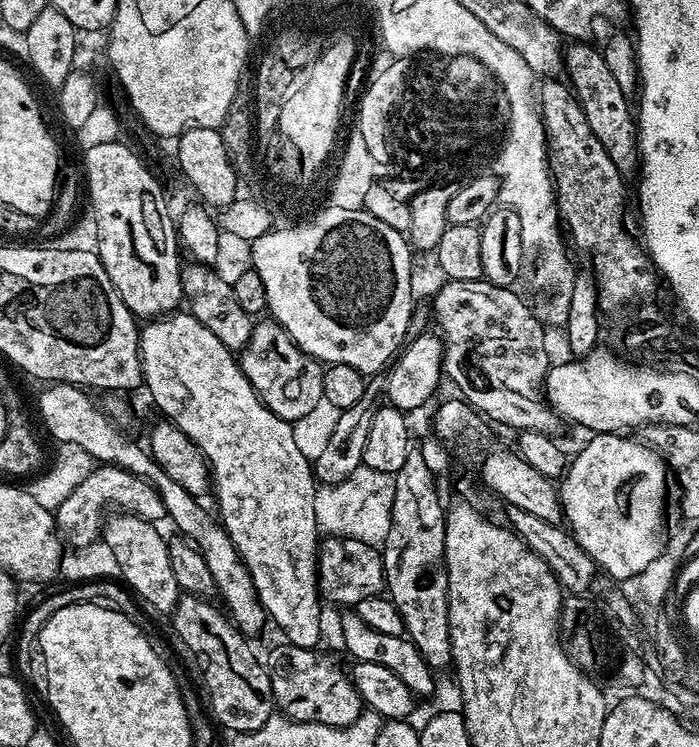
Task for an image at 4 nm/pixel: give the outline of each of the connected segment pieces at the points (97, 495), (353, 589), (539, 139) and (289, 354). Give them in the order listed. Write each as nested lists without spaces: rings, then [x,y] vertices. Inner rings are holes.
[[[96,466],[54,511],[56,531],[62,537],[63,543],[73,544],[71,547],[79,550],[95,541],[101,535],[104,508],[108,507],[112,507],[112,510],[119,510],[121,513],[132,513],[151,522],[160,522],[160,519],[163,521],[166,516],[162,498],[151,484],[147,484],[142,478],[121,468]]]
[[[327,536],[318,547],[318,590],[325,603],[352,608],[360,601],[379,596],[385,591],[386,576],[381,551],[373,544],[357,539]]]
[[[506,42],[500,44],[500,48],[464,48],[464,56],[472,56],[478,59],[496,77],[505,95],[509,98],[509,116],[506,125],[506,139],[494,160],[494,172],[500,182],[500,200],[507,207],[518,214],[522,222],[522,254],[527,263],[532,264],[532,288],[536,293],[530,296],[530,307],[536,313],[540,323],[545,326],[558,324],[564,326],[570,311],[570,298],[574,289],[577,273],[572,270],[572,264],[564,253],[564,244],[560,241],[562,224],[556,211],[556,194],[552,187],[552,174],[548,171],[548,144],[544,141],[544,123],[540,121],[540,113],[537,105],[528,97],[528,87],[532,84],[534,73],[530,66],[526,66],[526,58],[514,50],[514,46],[506,46]]]
[[[271,318],[257,321],[251,332],[250,349],[239,357],[240,368],[253,384],[260,400],[272,413],[288,423],[306,416],[324,398],[324,368],[306,355],[279,323]]]

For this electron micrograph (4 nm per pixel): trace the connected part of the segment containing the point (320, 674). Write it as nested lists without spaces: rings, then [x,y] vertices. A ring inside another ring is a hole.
[[[287,642],[276,644],[266,656],[266,667],[270,678],[273,705],[281,717],[321,724],[331,728],[345,728],[353,724],[365,711],[364,700],[352,685],[351,675],[328,660],[316,660],[317,653]]]

